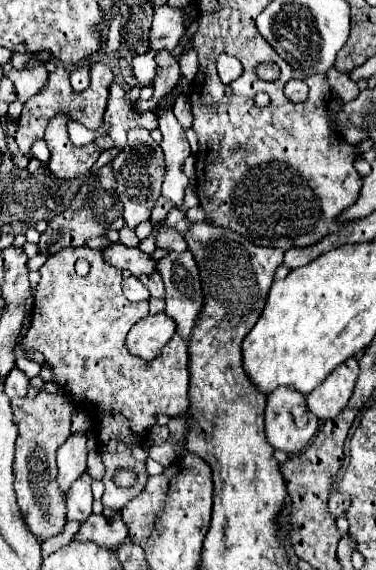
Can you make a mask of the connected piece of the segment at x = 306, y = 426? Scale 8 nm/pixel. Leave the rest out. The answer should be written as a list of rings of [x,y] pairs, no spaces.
[[[277,388],[267,396],[265,408],[265,434],[269,444],[275,450],[283,450],[287,454],[297,454],[305,448],[305,444],[313,438],[319,428],[319,420],[307,410],[305,396],[293,388]]]

